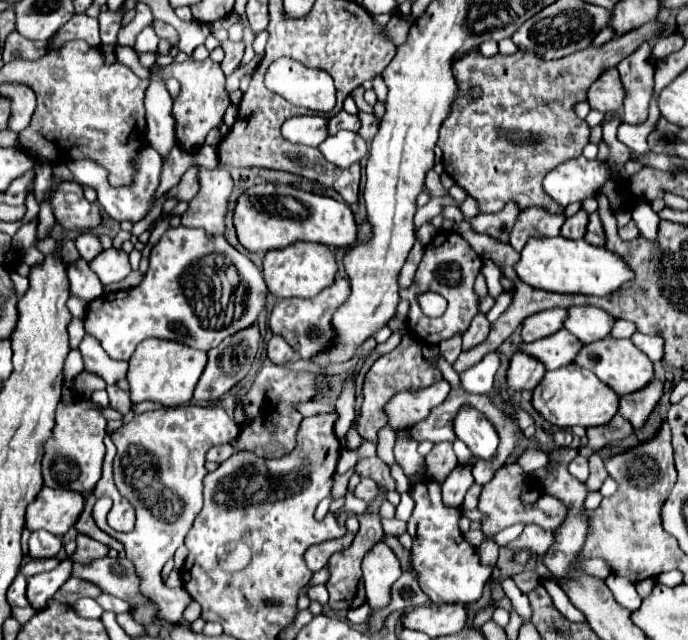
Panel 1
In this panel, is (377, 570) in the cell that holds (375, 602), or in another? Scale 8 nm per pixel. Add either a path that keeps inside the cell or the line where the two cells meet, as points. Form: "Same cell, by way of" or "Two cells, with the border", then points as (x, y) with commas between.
Same cell, by way of (375, 586)

